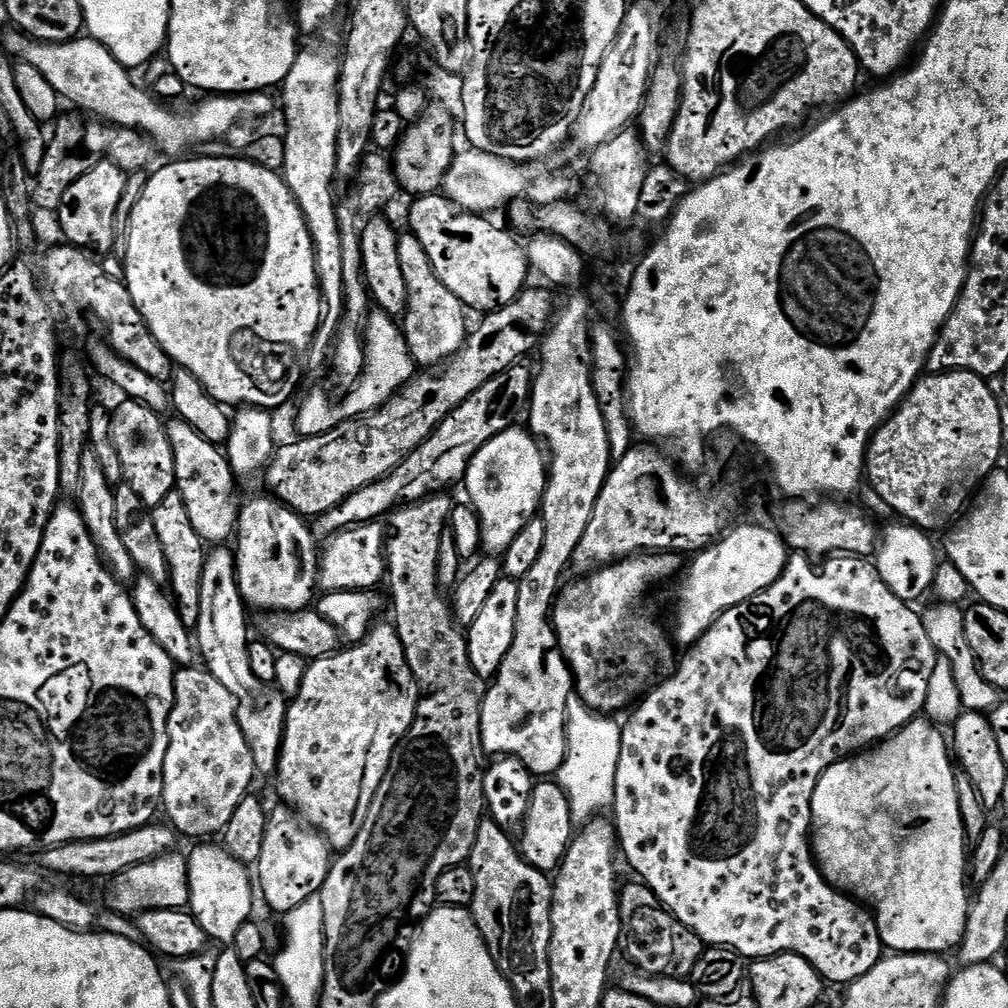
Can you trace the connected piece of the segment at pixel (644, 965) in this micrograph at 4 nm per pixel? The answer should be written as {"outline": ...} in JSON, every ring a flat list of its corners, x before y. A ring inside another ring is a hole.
{"outline":[[661,900,656,906,646,906,636,910,628,922,620,922,620,942,622,952,628,955,633,969,639,970,647,977,664,977,666,979,687,980,692,975,698,958,706,947,703,940,694,934,672,913]]}

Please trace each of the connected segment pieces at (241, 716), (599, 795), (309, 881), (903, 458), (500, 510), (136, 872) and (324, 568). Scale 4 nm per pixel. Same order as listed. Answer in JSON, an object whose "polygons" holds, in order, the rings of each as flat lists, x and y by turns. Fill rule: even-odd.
{"polygons":[[[216,546,204,557,202,570,202,602,198,610,198,622,194,629,194,639,198,645,199,655,202,657,203,667,208,669,230,694,236,699,236,717,238,726,242,726,242,734,246,738,246,746,250,746,250,754,254,754,254,766,261,777,271,777,276,770,276,763,280,761,280,747,284,741,284,727,288,717,289,701,279,692,276,684,262,682,262,678,254,675,250,667,250,635,248,636,248,616,246,605,240,596,240,587,236,581,236,553,231,547]],[[572,695,568,700,568,753,558,773,560,789,570,802,573,825,583,826,589,820,599,817,603,808,611,809,616,802,616,775,618,774,618,754,622,750,621,725,615,724,613,717,587,708,579,696]],[[279,807,267,813,268,825,262,838,261,856,254,863,254,876,265,902,279,914,287,914,294,907,302,906,306,898,319,896,332,868,334,852,328,841,315,828,308,827,293,809]],[[937,372,925,375,917,380,904,401,896,407,895,412,876,429,872,435,872,440,868,444,868,458,866,461,866,480,867,483,880,495,881,505,885,509,893,508,897,512,901,521,907,522,921,530,933,530,932,528,947,529,969,507,970,501,975,497,979,487,984,483,984,479,990,473,997,471,1000,460,1000,451,1004,448,1006,433,1002,428,1002,414,1000,413,1002,404,996,400,987,386,987,379,976,376,973,372]],[[513,426,490,438,490,442,474,454,462,481,462,488,468,491,467,503,480,519,481,549,488,554,503,554,510,542,518,538,522,526,539,513,548,485,545,453,531,431,521,428]],[[171,852,150,863,128,867,118,875,109,877,105,886,105,909,126,917,137,916,152,909,185,909,189,905,190,894,187,857,178,855,178,852]],[[383,523,357,524,353,528,343,528,336,536,327,537,325,546,318,556,318,584,324,592,355,592,372,590,376,583,386,576,386,528]]]}

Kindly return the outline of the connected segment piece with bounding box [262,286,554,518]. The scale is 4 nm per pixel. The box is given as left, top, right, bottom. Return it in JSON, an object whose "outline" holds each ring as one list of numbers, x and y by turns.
{"outline":[[525,287,524,291,514,298,506,306,502,306,496,312,489,312,477,328,469,331,468,339,463,348,459,348,453,356,443,361,439,369,440,376,435,376,435,371,424,370,421,374,413,375,412,379,404,385,400,391,395,392,380,408,372,412,366,412,363,416,355,416,352,420,344,420,338,426,334,426,329,432,323,432,317,436,296,438,293,444,281,443,272,454,272,461,268,464,262,479,268,483,267,491,281,504,293,508,298,515,305,518,315,518,326,514,326,510,334,510,338,502,350,498,362,486,370,486,370,482,378,482,382,477,390,475,403,460,409,456,436,427,452,413,455,408,462,406,478,386,486,386,490,378,502,374,510,366,521,363,527,352,535,353,538,345,544,338,545,332,552,325,554,319,554,304,552,308,552,296,549,289]]}

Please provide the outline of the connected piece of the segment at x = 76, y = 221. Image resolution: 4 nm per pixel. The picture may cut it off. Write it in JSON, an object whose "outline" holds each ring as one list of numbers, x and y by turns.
{"outline":[[107,158,101,159,101,164,93,163,66,195,62,197,58,209,60,228,64,231,63,239,67,243,87,250,89,253,108,254,114,246,114,222,118,202,122,202,122,190,126,190,128,176,117,164,112,164]]}

